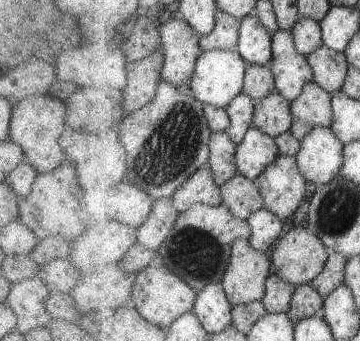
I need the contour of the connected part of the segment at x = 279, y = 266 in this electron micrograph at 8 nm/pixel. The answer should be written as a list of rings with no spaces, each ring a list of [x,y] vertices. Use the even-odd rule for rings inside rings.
[[[308,226],[289,227],[272,251],[272,265],[284,281],[294,286],[310,284],[324,271],[330,252]]]

